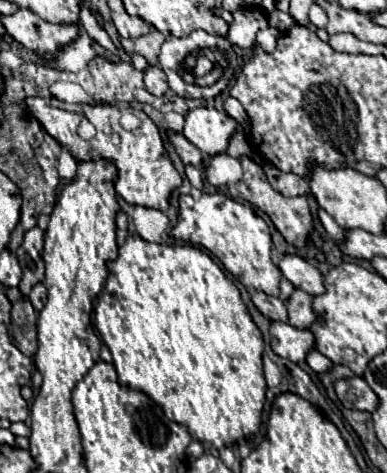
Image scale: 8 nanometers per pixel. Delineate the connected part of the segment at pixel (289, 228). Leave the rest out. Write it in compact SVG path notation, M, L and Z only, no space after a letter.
M246 155L242 157L242 167L244 167L244 177L230 189L230 195L234 199L238 199L238 201L248 201L250 205L254 205L260 211L264 211L272 219L274 227L282 233L282 237L288 243L292 243L296 247L302 247L306 237L308 237L308 233L312 231L312 215L310 215L310 207L308 207L306 197L302 197L302 195L300 197L286 197L280 191L272 189L272 185L268 183L262 167L258 163L254 163Z

